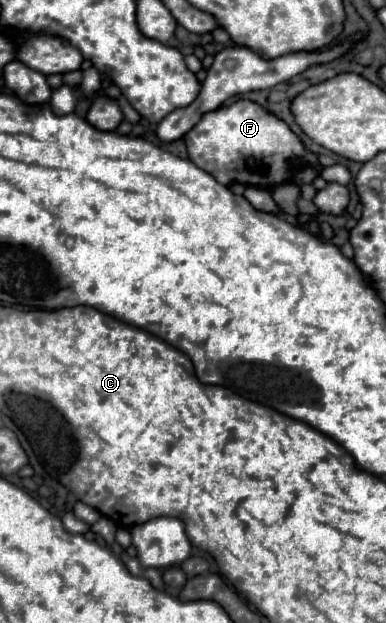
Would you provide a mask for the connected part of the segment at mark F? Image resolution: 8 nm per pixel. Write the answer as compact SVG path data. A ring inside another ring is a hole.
M236 101L224 109L206 113L194 127L194 143L188 145L190 161L208 171L218 183L230 185L232 181L240 181L262 189L286 181L292 169L300 165L304 153L304 143L288 125L252 101Z

